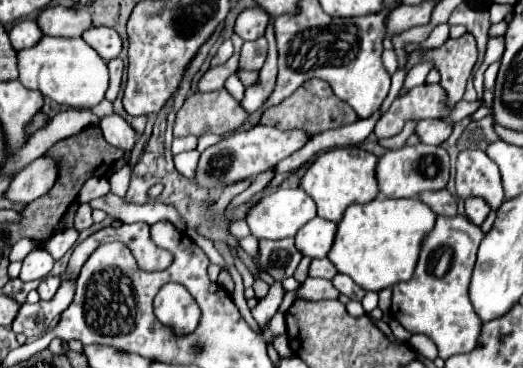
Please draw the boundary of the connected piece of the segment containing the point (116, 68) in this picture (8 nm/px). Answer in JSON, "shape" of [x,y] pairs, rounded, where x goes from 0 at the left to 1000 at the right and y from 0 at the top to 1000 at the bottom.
{"shape":[[[220,158],[212,163],[208,174],[208,239],[205,239],[205,255],[201,266],[208,277],[216,277],[228,255],[228,239],[231,239],[231,212],[235,212],[235,163],[231,158]]]}

